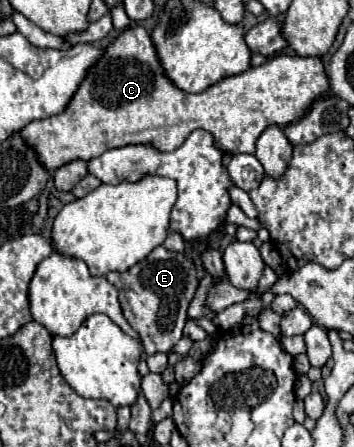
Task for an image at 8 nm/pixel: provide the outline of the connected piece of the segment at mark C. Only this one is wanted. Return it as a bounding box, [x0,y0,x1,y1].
[19,26,331,172]

